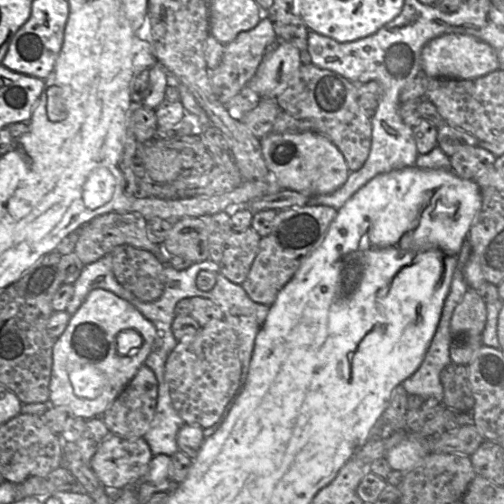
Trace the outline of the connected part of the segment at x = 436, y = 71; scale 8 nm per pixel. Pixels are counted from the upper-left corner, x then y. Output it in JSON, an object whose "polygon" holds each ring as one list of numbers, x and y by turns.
{"polygon":[[448,33,430,40,421,54,422,72,429,78,468,80,487,75,500,68,496,51,477,37]]}

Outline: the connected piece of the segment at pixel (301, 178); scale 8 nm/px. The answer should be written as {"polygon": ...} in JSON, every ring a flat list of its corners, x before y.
{"polygon":[[271,132,260,139,260,144,271,177,281,188,307,196,329,194,344,185,350,173,340,150,319,132]]}

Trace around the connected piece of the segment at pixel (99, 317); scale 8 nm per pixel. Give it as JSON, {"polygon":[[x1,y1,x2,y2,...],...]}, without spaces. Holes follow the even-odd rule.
{"polygon":[[105,289,92,290,79,309,71,315,68,325,53,347,53,364,50,380,49,404,65,410,69,415,89,420,102,417,115,399,122,393,138,370,144,365,156,338,156,329,151,321,131,303],[125,330,135,330,142,337,142,345,132,355,119,353,117,338]]}

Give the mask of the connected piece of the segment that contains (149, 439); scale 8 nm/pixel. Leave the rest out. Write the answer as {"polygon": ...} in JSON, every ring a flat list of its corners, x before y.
{"polygon":[[165,377,164,381,160,381,160,385,156,414,144,438,154,456,160,454,172,456,179,451,177,434,185,422,172,405]]}

